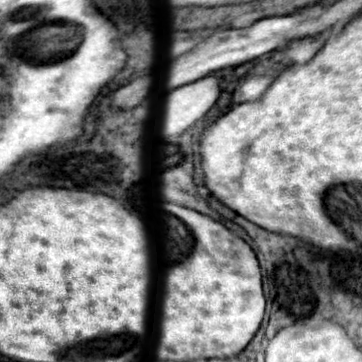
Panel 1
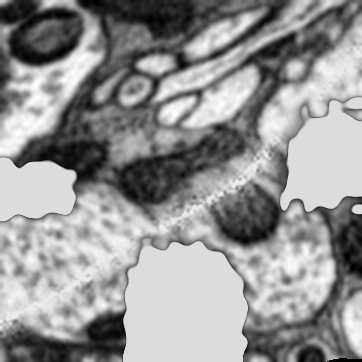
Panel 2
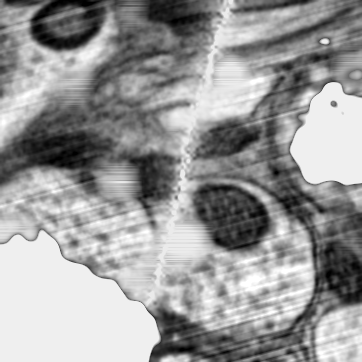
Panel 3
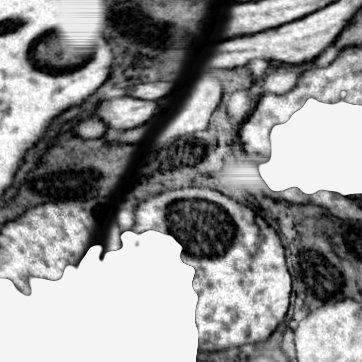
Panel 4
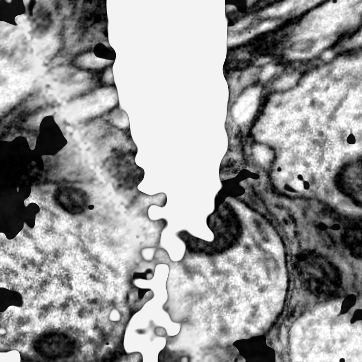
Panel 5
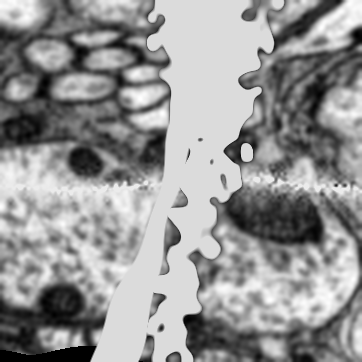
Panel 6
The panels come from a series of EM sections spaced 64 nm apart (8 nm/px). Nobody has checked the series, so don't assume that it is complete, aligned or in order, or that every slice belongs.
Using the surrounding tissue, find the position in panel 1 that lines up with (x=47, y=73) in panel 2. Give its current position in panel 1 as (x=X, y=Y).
(x=45, y=80)

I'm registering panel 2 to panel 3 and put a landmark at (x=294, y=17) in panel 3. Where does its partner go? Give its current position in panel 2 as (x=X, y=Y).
(x=265, y=18)

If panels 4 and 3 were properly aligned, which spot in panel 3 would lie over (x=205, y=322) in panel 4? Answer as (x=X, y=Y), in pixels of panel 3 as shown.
(x=231, y=312)

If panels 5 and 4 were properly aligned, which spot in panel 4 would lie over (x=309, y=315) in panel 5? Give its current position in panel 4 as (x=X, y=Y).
(x=316, y=318)

